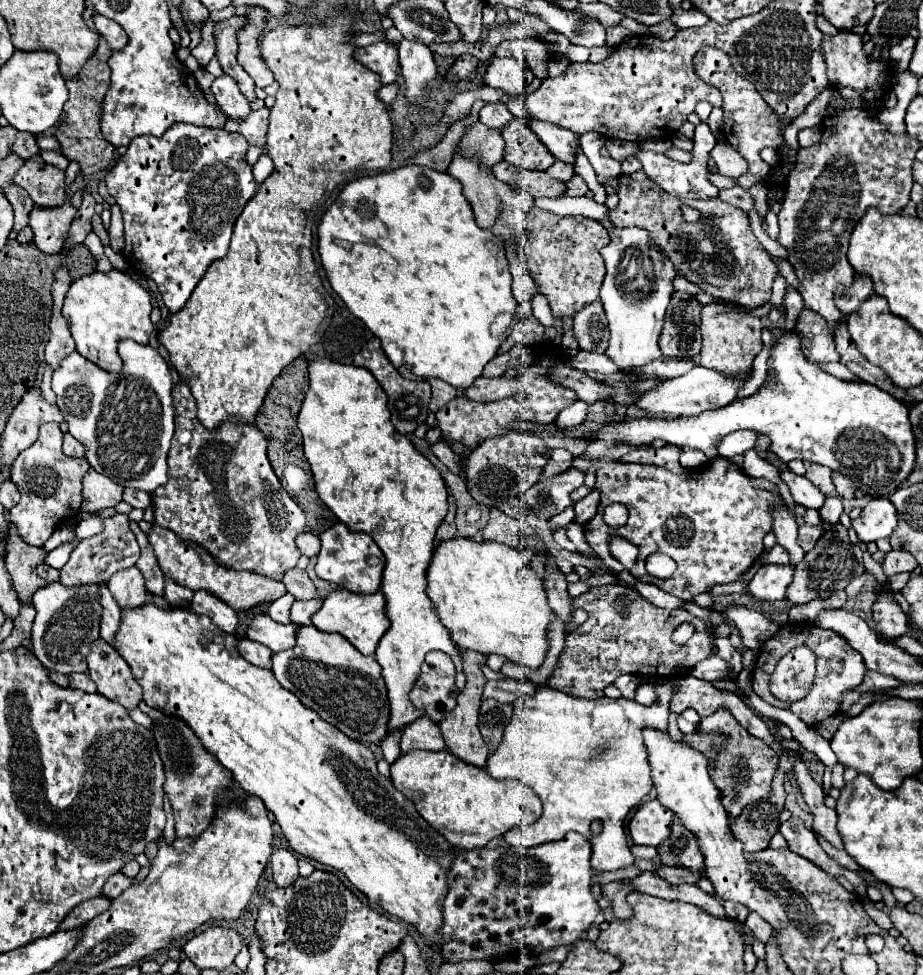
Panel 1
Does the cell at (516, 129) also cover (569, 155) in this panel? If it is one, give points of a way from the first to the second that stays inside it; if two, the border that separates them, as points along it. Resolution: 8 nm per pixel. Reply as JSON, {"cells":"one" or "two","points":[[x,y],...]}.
{"cells":"two","points":[[529,122],[531,130],[535,132],[539,140],[547,146],[549,152],[556,159]]}

